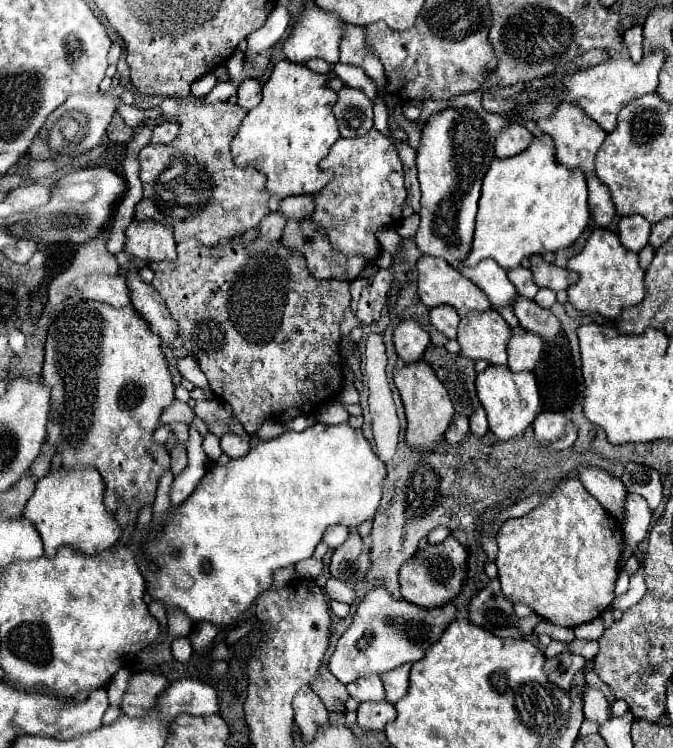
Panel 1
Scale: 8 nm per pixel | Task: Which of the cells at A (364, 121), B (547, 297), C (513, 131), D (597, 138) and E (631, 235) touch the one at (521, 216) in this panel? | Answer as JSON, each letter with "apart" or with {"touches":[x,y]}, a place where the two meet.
{"A":"apart","B":"apart","C":{"touches":[518,152]},"D":{"touches":[559,159]},"E":"apart"}

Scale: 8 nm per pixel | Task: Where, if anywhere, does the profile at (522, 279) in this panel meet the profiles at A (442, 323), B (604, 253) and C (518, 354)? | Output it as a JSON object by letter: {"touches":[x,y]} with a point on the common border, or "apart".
{"A":"apart","B":"apart","C":"apart"}

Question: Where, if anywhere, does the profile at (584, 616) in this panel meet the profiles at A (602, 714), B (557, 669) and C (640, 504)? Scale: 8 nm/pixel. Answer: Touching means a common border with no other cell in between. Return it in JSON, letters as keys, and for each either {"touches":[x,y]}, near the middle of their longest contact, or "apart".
{"A":"apart","B":"apart","C":{"touches":[623,542]}}

